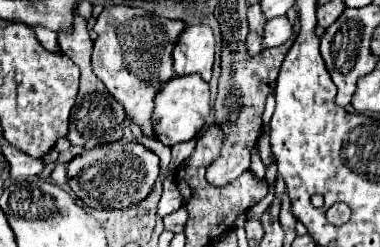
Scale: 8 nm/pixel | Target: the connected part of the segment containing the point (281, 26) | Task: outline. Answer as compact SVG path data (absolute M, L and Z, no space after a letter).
M276 17L266 21L264 27L264 37L262 37L262 45L264 47L278 47L282 43L286 43L286 39L290 39L292 35L292 25L286 17Z

